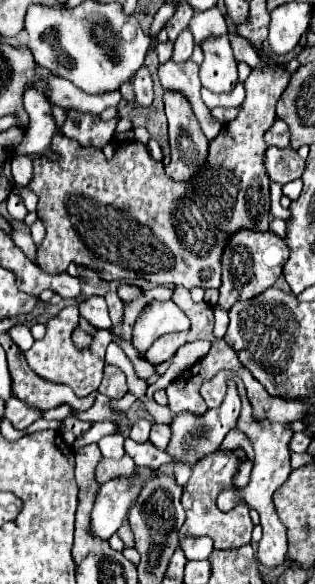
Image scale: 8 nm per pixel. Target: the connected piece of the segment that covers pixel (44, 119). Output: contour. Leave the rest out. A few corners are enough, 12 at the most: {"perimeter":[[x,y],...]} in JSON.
{"perimeter":[[26,89],[30,127],[16,153],[48,155],[54,135],[62,135],[52,105],[36,89]]}

